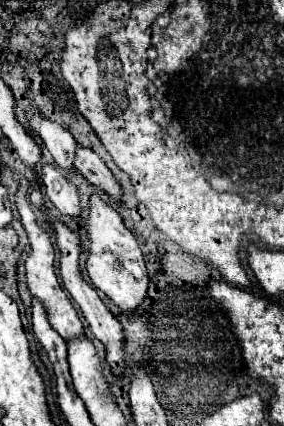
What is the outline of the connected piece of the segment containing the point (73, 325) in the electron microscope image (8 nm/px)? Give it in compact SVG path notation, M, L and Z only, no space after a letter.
M22 177L18 183L18 193L16 193L16 203L18 203L18 211L22 217L22 223L28 231L30 237L30 257L26 261L26 281L28 281L28 289L32 291L32 297L36 297L36 301L40 301L46 309L48 309L48 323L52 325L52 329L56 329L56 333L60 333L60 337L64 341L68 341L68 337L80 337L80 333L84 333L80 317L74 309L74 303L70 301L70 297L66 295L64 287L60 287L56 273L54 273L54 247L52 241L48 237L48 233L38 225L38 219L30 207L28 201L30 195L30 183Z

